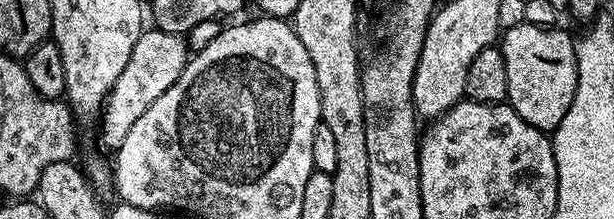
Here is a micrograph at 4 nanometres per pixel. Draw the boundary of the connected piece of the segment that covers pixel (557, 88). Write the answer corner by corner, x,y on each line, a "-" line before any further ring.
524,23
506,30
501,37
505,72
509,75
506,104
525,123
544,131
554,131
565,119
565,111
569,111
577,91
575,43
572,34
559,28

